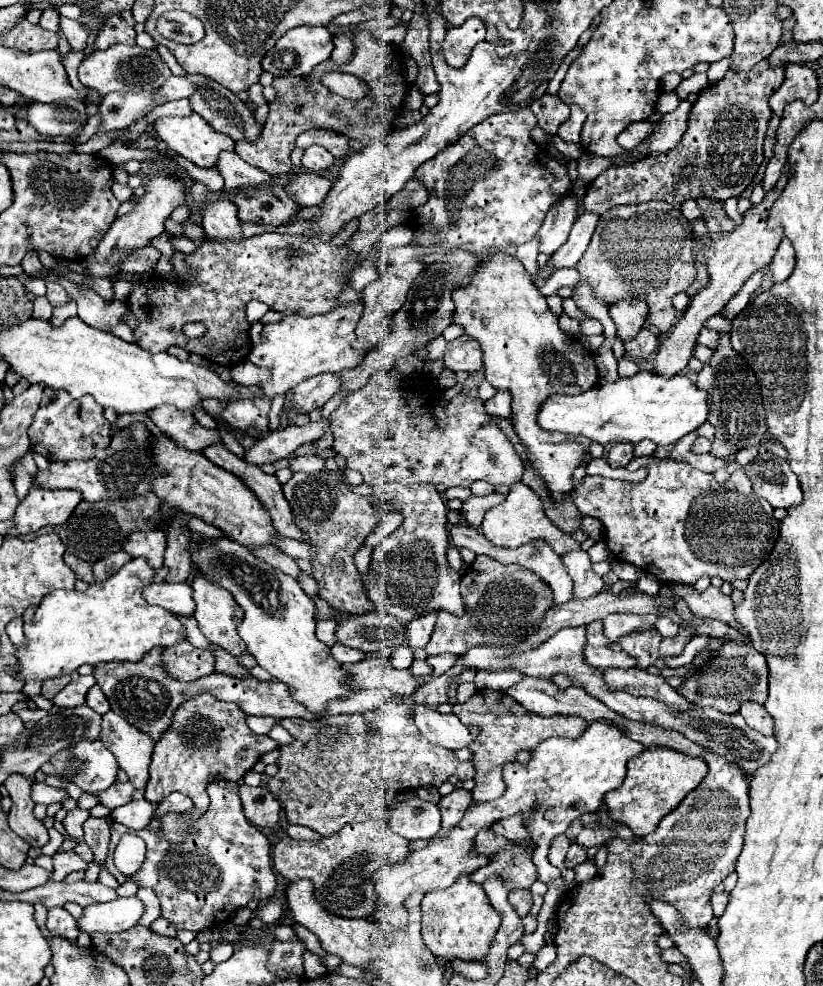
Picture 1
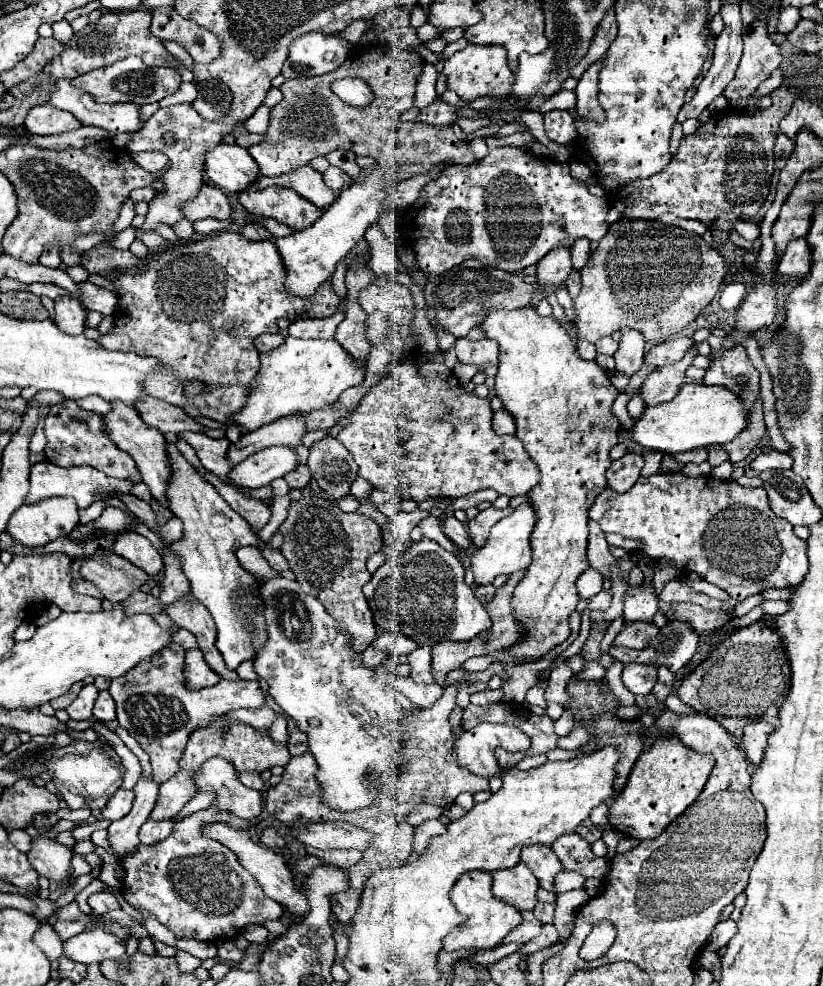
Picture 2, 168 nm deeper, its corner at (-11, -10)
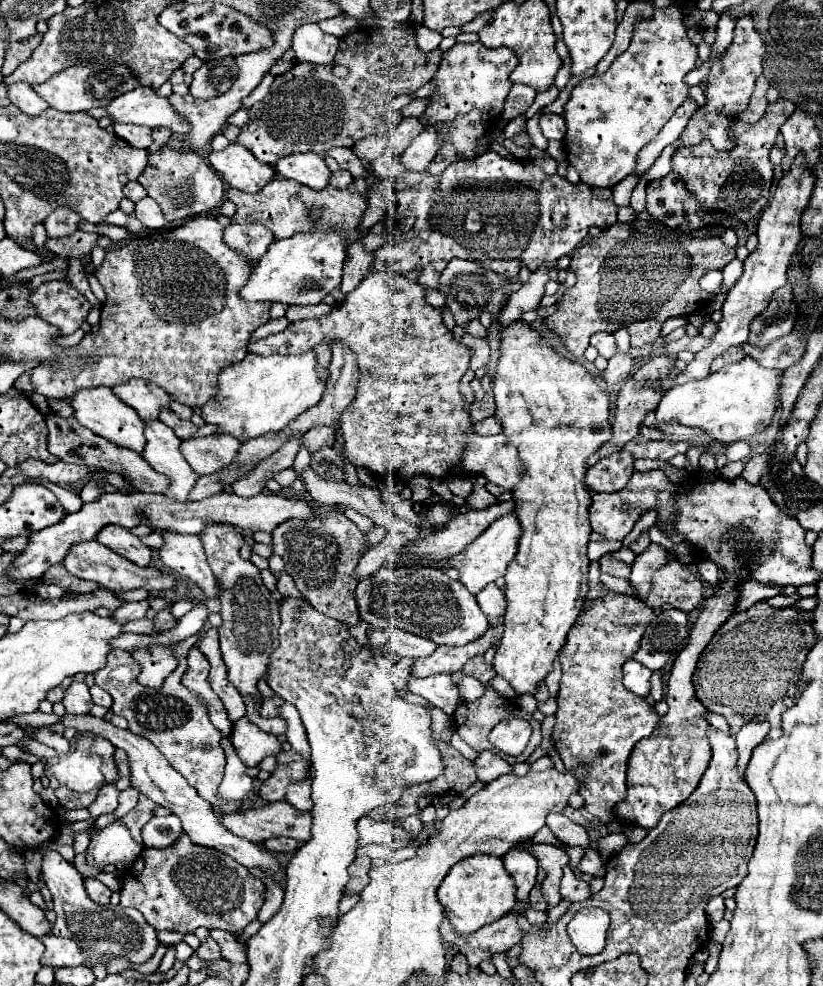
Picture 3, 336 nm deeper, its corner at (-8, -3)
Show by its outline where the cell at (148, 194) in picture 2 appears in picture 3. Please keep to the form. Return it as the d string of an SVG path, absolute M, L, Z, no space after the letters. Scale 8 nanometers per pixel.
M128 182L128 184L124 186L124 196L126 196L128 200L132 200L132 202L138 202L138 200L142 200L142 198L146 196L146 190L144 190L138 182Z

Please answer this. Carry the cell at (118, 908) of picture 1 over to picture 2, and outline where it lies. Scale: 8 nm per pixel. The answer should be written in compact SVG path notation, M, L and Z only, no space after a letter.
M93 927L65 941L63 953L79 963L101 963L103 959L115 959L125 955L125 943L111 931Z

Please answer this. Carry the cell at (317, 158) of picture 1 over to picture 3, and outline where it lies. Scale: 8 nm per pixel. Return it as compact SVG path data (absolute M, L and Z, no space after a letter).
M346 170L332 172L332 176L330 176L330 186L332 186L332 188L340 188L340 190L344 190L344 188L348 188L350 184L352 184L352 176L350 176L350 172L346 172Z

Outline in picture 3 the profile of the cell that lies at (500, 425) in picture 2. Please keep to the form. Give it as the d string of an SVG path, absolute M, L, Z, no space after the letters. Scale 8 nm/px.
M490 416L490 418L482 420L482 422L476 422L474 428L476 428L476 432L480 432L484 436L486 434L500 434L502 432L502 426L500 426L500 422L494 416Z

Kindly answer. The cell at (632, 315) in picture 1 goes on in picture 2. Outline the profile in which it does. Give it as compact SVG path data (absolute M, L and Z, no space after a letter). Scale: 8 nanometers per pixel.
M621 329L619 349L613 355L615 357L615 363L617 363L617 371L623 371L627 375L637 373L641 369L641 365L643 365L645 345L647 345L647 341L643 339L643 333L641 331Z

